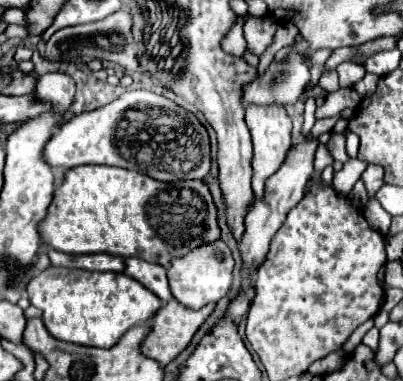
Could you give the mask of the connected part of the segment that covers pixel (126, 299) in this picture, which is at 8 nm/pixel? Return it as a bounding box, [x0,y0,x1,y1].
[26,265,162,347]

